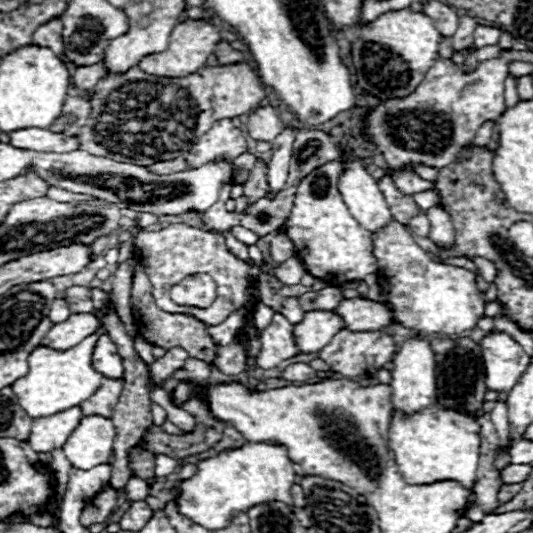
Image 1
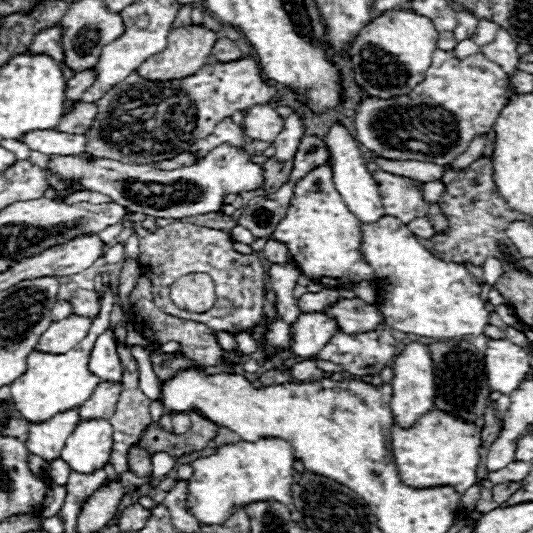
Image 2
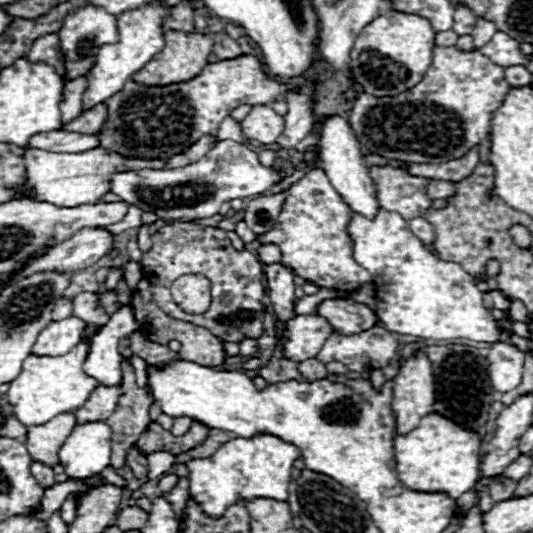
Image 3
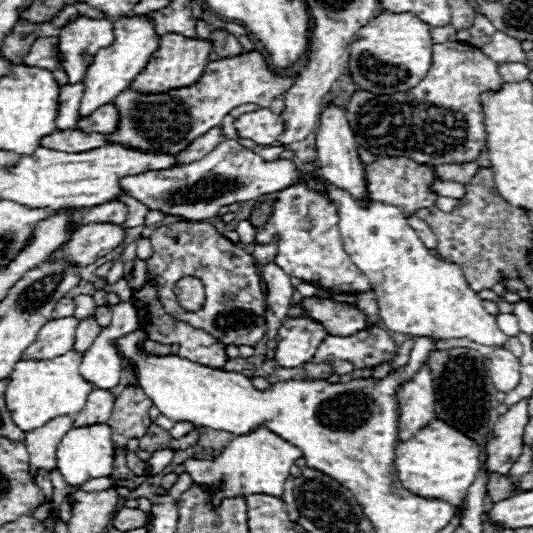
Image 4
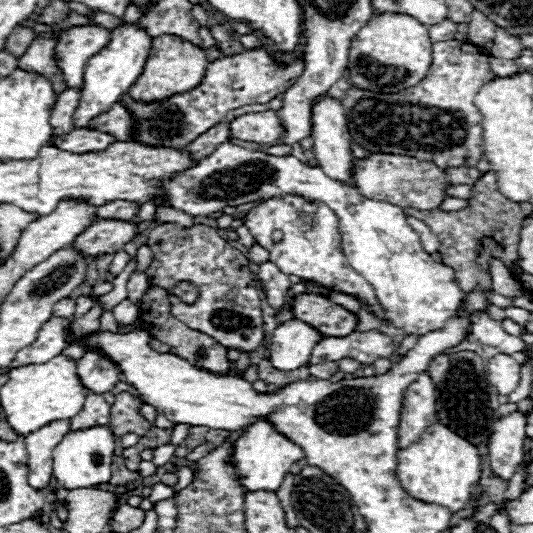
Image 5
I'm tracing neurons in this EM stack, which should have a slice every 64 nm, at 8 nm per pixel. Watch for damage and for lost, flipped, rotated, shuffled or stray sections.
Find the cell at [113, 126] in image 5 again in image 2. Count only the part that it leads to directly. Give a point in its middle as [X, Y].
[83, 116]

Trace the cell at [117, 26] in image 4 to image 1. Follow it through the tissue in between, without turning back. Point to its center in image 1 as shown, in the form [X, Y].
[152, 16]

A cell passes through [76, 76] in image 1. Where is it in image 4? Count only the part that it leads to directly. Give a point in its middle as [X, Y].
[68, 111]

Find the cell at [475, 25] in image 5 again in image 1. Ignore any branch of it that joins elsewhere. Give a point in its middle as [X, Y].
[484, 36]

